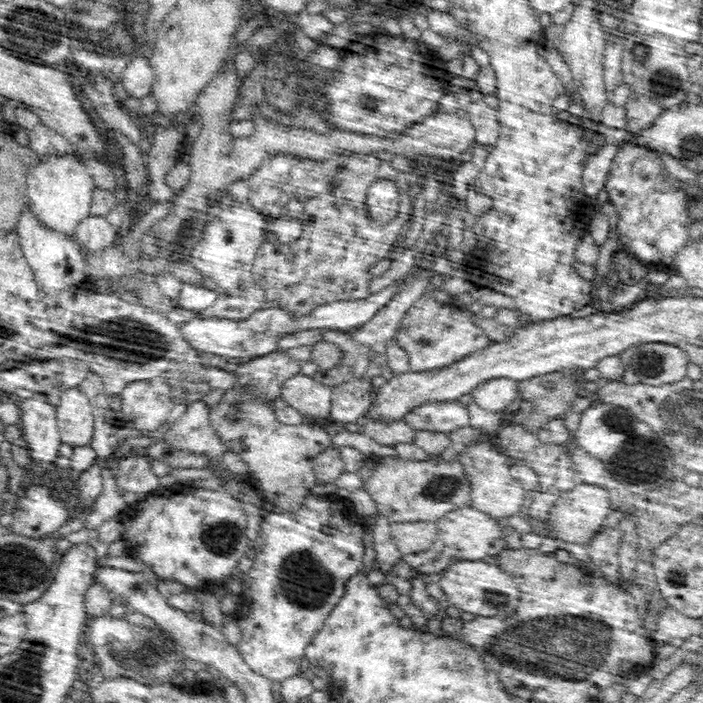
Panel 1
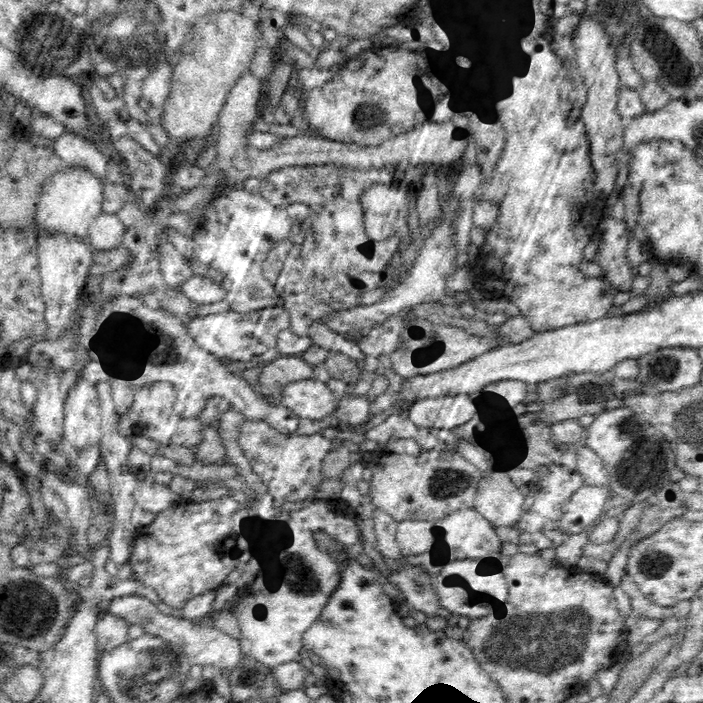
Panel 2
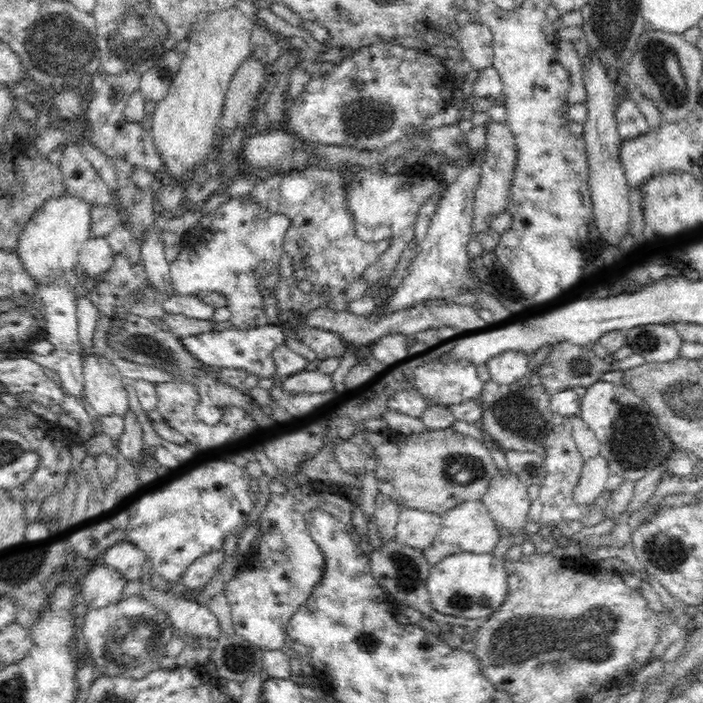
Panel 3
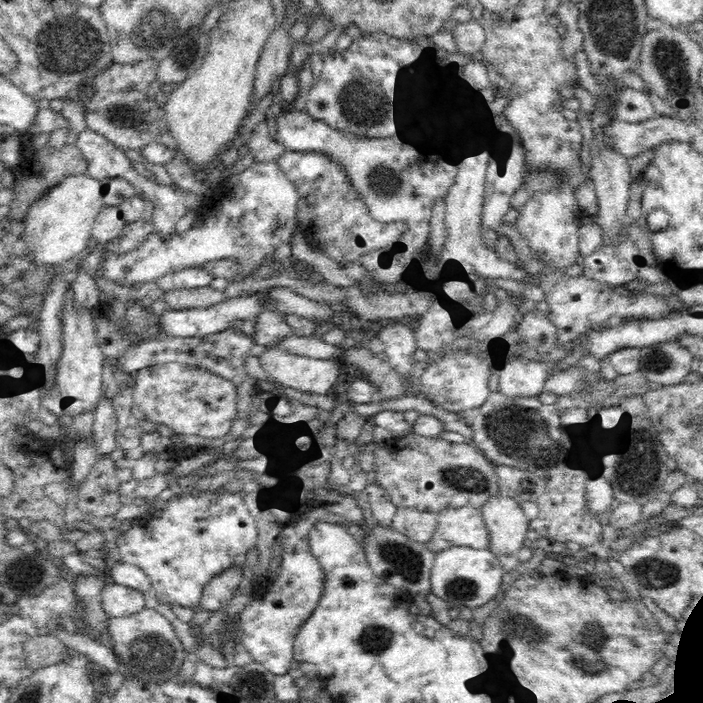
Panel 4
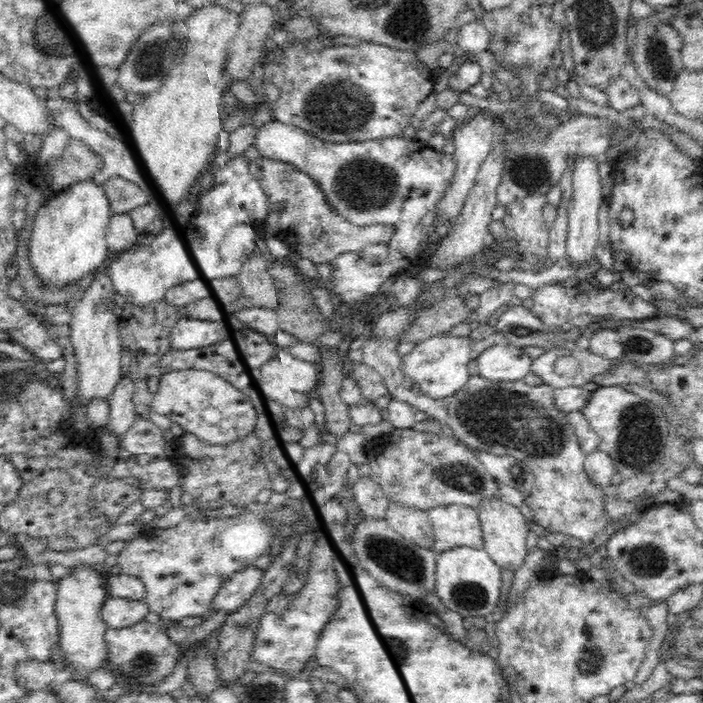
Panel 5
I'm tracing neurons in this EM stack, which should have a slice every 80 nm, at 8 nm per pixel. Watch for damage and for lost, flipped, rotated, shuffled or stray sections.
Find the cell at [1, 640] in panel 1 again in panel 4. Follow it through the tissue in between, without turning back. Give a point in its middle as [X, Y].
[42, 652]

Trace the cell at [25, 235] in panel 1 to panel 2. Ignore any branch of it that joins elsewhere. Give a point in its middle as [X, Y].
[64, 261]

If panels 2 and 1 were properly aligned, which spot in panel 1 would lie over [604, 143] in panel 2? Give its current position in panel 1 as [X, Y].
[591, 151]

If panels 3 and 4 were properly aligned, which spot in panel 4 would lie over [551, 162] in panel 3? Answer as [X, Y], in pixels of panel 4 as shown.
[551, 146]

